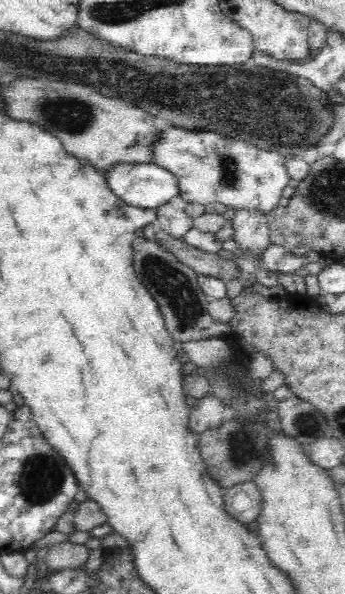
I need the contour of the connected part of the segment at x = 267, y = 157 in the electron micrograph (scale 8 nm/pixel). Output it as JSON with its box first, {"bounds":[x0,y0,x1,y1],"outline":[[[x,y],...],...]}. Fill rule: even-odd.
{"bounds":[153,126,290,214],"outline":[[[170,126],[168,131],[162,130],[162,139],[154,150],[153,163],[170,170],[178,178],[181,205],[198,203],[205,207],[216,201],[235,211],[258,209],[267,214],[278,207],[282,190],[290,180],[281,153],[258,149],[255,145],[210,131]]]}

